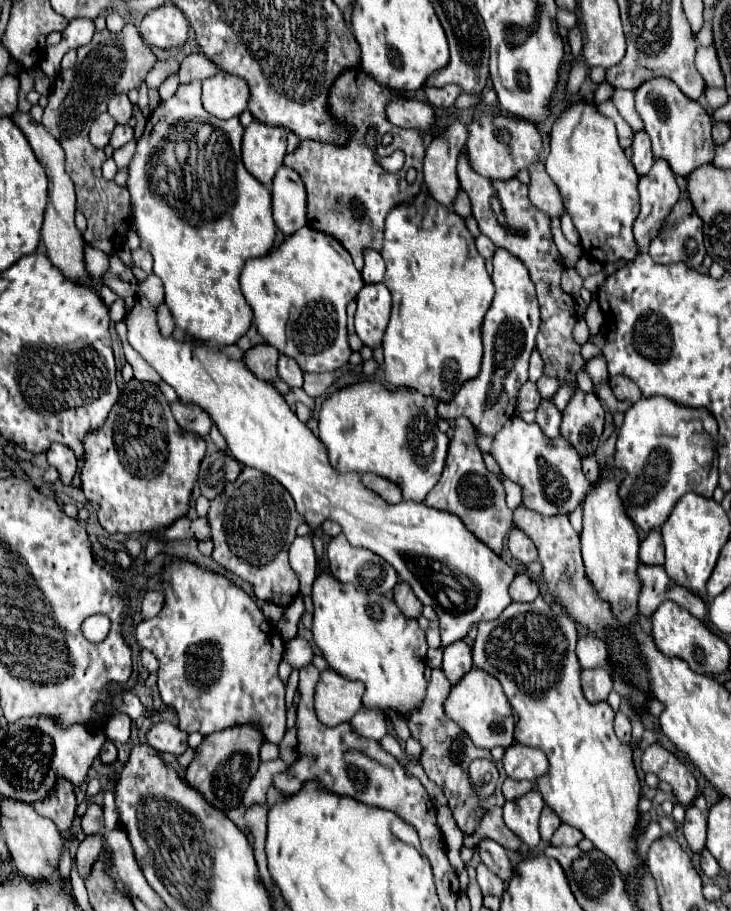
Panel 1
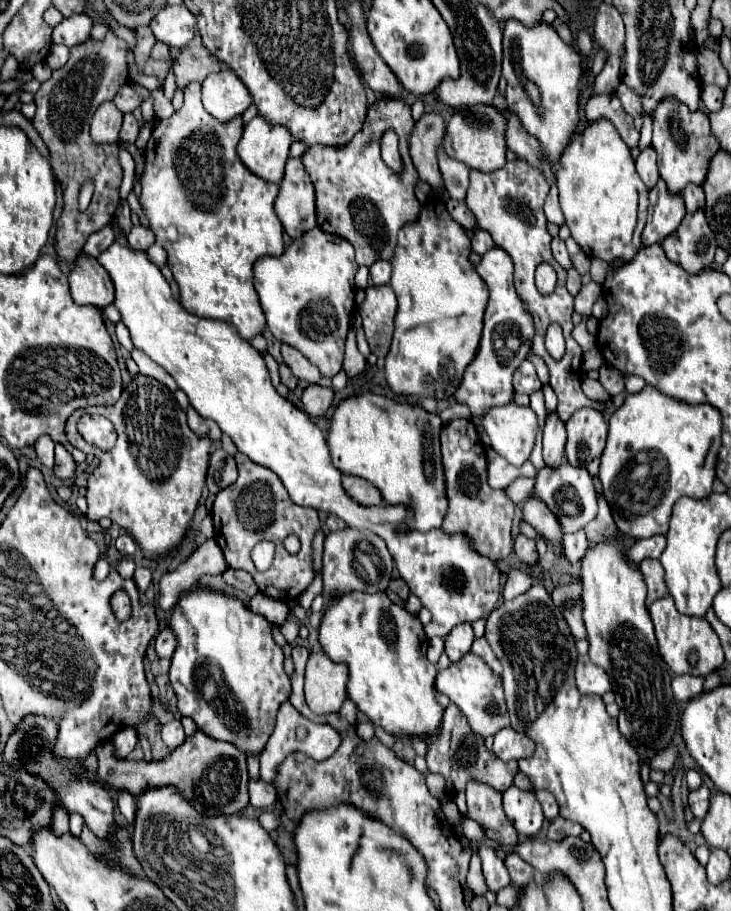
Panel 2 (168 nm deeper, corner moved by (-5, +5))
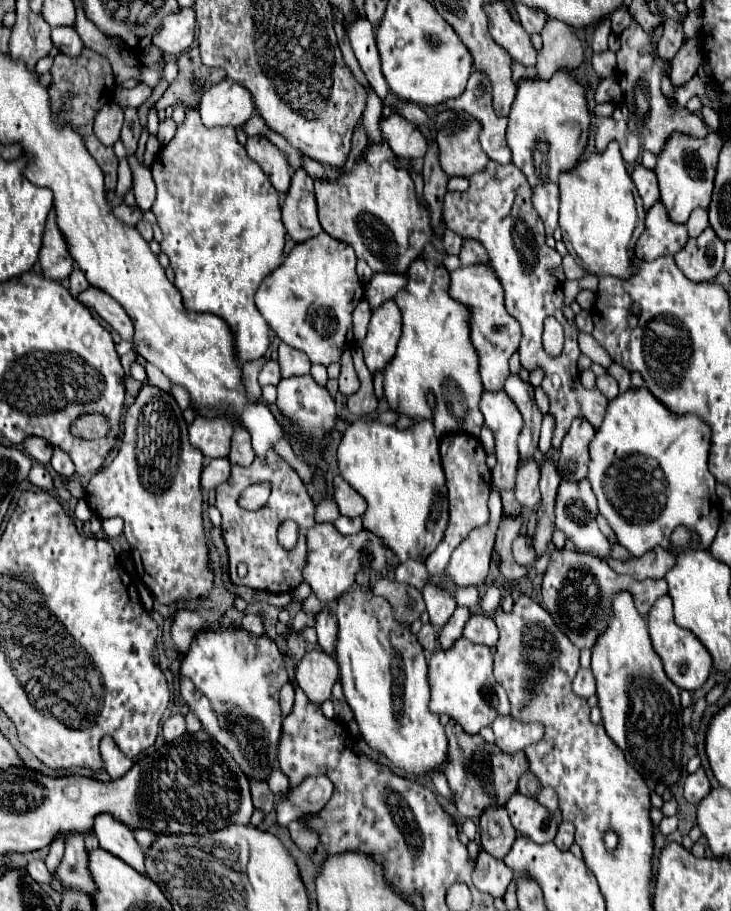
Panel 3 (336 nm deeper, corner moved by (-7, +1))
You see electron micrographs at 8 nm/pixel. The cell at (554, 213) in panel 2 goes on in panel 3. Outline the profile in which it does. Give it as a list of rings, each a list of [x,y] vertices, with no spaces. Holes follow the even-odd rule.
[[[558,69],[550,81],[534,77],[520,79],[518,93],[508,117],[506,141],[512,151],[512,163],[526,175],[534,191],[534,209],[546,225],[550,237],[558,227],[558,175],[578,163],[590,131],[590,113],[584,87],[568,69]]]

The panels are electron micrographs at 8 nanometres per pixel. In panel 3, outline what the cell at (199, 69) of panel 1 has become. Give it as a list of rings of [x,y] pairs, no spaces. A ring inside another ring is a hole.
[[[196,47],[182,53],[176,63],[178,63],[178,75],[164,91],[164,95],[156,101],[156,109],[166,109],[176,101],[182,101],[186,107],[196,107],[200,103],[202,91],[206,91],[210,83],[222,81],[226,77],[224,69],[206,67],[200,61],[200,51]]]

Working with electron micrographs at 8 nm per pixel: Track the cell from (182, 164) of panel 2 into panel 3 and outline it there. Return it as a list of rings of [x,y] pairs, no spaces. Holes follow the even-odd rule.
[[[188,107],[186,119],[178,125],[176,135],[160,149],[158,159],[150,167],[156,183],[156,201],[152,213],[164,233],[162,251],[168,255],[176,273],[174,285],[182,293],[184,307],[194,313],[212,313],[222,317],[234,331],[240,361],[260,359],[270,345],[270,327],[254,305],[254,293],[262,279],[282,263],[286,229],[280,219],[278,191],[266,179],[262,169],[250,161],[244,145],[236,139],[234,127],[208,129],[200,121],[196,107]]]

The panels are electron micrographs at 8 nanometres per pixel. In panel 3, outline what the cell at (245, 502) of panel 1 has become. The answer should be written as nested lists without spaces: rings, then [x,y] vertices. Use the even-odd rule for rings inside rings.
[[[274,455],[274,459],[270,459],[270,467],[266,467],[266,463],[262,463],[258,457],[254,459],[254,463],[250,467],[232,465],[230,483],[226,483],[226,487],[220,487],[216,493],[216,507],[222,513],[222,537],[224,537],[224,543],[228,549],[230,579],[234,585],[246,585],[246,587],[252,587],[252,589],[258,589],[264,593],[278,595],[278,593],[292,593],[304,581],[304,575],[302,575],[302,569],[306,567],[304,535],[308,529],[312,529],[316,525],[316,521],[314,521],[316,505],[314,505],[312,497],[308,495],[298,473],[280,455]],[[264,481],[268,481],[272,487],[272,493],[270,493],[266,505],[256,511],[242,509],[238,505],[242,491],[250,485],[258,485]],[[286,519],[296,521],[300,527],[300,541],[294,551],[284,551],[276,539],[278,525]],[[242,561],[248,563],[248,575],[244,579],[238,577],[238,573],[236,573],[236,567]]]

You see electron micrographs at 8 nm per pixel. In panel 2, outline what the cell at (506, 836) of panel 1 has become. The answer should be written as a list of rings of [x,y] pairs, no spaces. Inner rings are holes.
[[[470,781],[466,787],[468,801],[468,817],[476,821],[488,839],[496,841],[502,847],[510,847],[518,843],[518,833],[512,827],[510,819],[502,809],[502,793],[486,787],[484,783]]]

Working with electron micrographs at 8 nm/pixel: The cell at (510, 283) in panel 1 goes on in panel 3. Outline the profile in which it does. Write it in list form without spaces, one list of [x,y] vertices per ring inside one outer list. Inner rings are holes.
[[[474,263],[468,267],[460,267],[450,273],[450,295],[460,303],[472,309],[470,321],[470,339],[480,357],[480,377],[484,391],[504,391],[504,383],[510,377],[510,357],[518,351],[522,333],[518,321],[504,307],[504,289],[502,281],[488,263]]]

